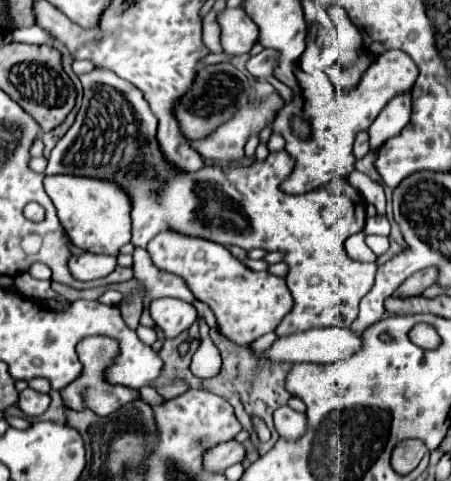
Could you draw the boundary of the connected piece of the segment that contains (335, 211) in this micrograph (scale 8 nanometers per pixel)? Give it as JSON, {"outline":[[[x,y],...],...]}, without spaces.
{"outline":[[[92,70],[80,76],[84,86],[84,100],[82,108],[76,116],[72,128],[58,140],[52,154],[48,156],[48,166],[44,174],[74,174],[74,176],[90,176],[112,180],[122,184],[124,190],[132,196],[132,244],[146,246],[162,226],[170,226],[172,230],[182,230],[184,234],[206,238],[218,244],[234,244],[246,250],[262,248],[266,252],[282,252],[284,262],[288,264],[286,286],[292,294],[294,306],[276,326],[278,336],[302,332],[308,328],[322,328],[322,326],[340,326],[348,328],[350,322],[358,316],[358,302],[362,296],[370,292],[376,278],[376,264],[362,264],[348,258],[344,250],[344,240],[360,232],[366,222],[366,202],[362,200],[360,192],[356,192],[346,180],[342,180],[342,198],[340,198],[340,184],[332,182],[320,190],[308,192],[304,196],[288,196],[278,192],[278,182],[290,174],[290,158],[286,152],[270,154],[264,162],[254,162],[252,166],[244,168],[202,168],[194,174],[178,174],[178,170],[170,170],[162,162],[162,152],[158,150],[156,142],[156,126],[158,120],[154,118],[148,102],[142,98],[142,92],[120,80],[116,74],[108,70]]]}

